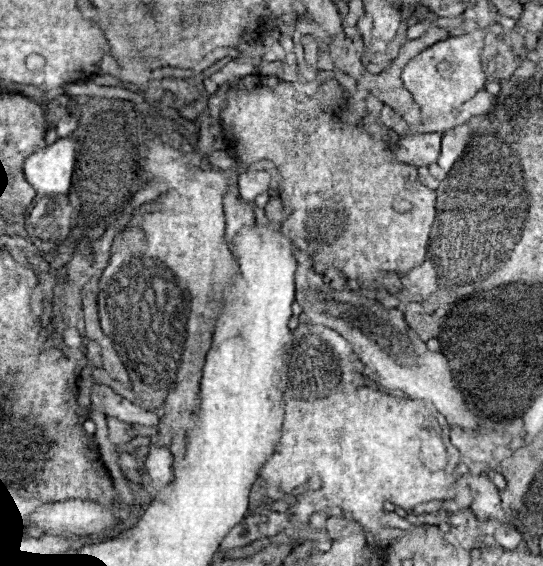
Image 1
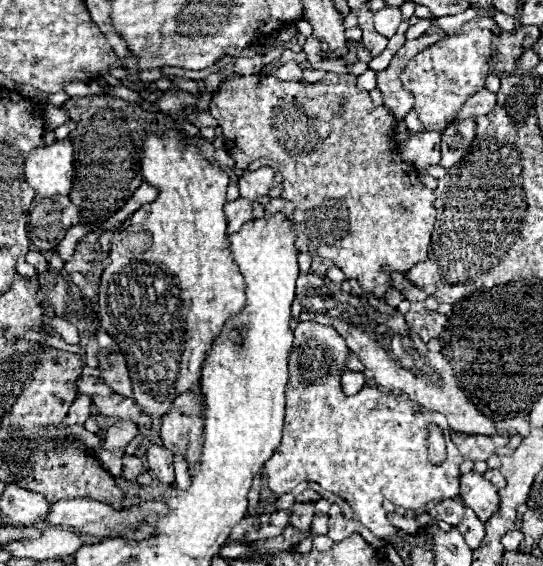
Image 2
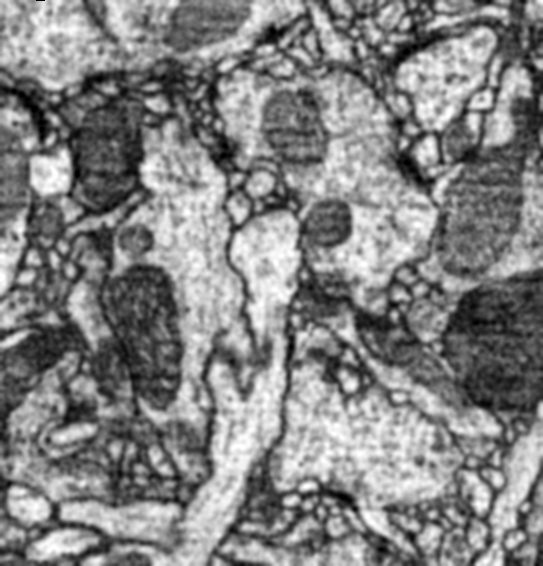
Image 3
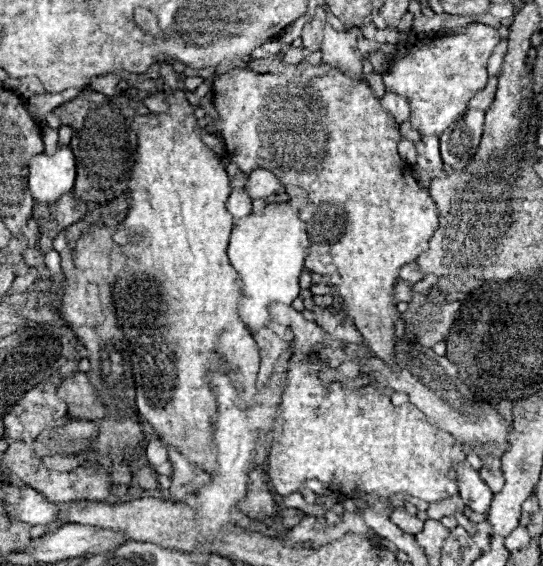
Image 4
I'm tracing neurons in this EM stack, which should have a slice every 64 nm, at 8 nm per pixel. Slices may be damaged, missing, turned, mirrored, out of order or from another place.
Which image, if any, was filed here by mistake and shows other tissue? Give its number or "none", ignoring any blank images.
none

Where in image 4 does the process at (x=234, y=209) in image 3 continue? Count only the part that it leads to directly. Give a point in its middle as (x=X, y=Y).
(x=239, y=204)

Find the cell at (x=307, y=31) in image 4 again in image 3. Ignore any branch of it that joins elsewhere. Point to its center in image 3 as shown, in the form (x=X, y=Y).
(x=310, y=41)

